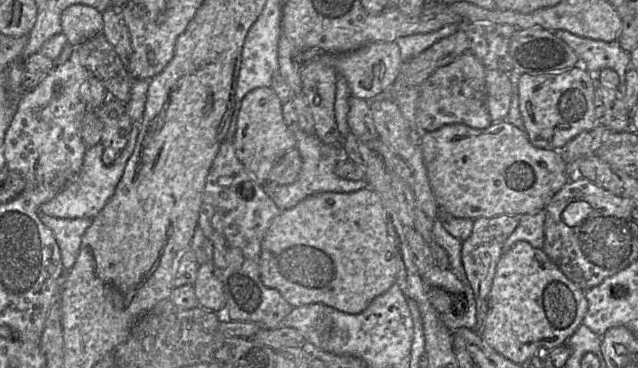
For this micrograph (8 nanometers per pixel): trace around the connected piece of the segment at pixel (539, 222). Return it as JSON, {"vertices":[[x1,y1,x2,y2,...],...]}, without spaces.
{"vertices":[[545,211,534,215,520,216,519,223,502,247,502,254,519,241,528,242,532,247,542,249,544,244]]}

